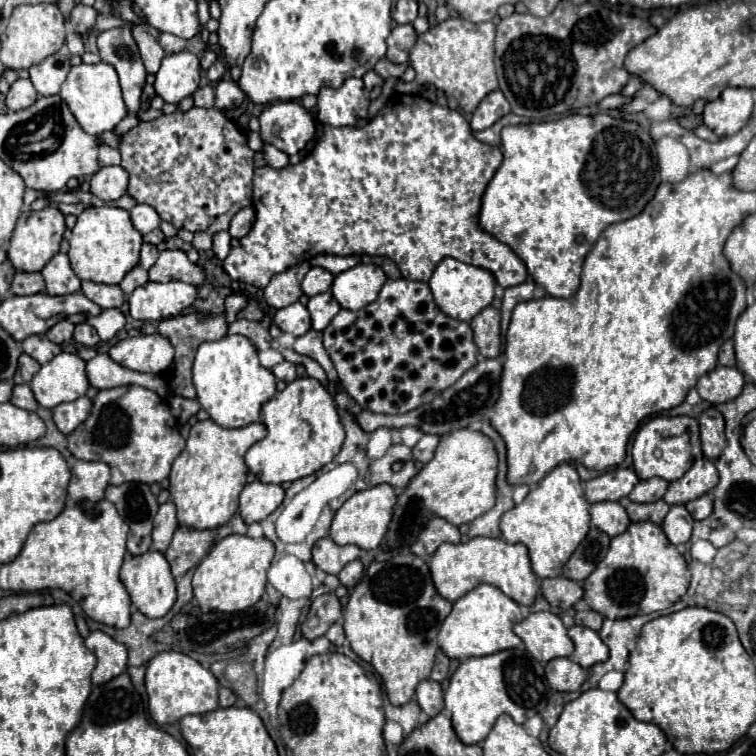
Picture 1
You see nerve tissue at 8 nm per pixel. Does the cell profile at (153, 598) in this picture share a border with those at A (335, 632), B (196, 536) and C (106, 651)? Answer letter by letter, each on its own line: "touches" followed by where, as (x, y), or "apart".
A: apart
B: touches (169, 566)
C: apart

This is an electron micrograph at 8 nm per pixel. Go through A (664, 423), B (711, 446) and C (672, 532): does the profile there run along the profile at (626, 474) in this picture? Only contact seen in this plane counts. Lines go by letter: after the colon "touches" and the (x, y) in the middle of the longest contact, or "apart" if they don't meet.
A: touches (635, 472)
B: apart
C: apart

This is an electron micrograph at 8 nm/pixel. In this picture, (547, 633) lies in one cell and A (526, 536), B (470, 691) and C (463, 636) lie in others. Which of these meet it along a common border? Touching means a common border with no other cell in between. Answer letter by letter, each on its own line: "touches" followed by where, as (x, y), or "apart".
A: apart
B: touches (532, 655)
C: touches (516, 633)

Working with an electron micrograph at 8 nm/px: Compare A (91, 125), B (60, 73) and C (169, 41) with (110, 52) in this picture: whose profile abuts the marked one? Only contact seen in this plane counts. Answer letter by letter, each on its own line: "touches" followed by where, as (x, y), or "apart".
A: touches (119, 84)
B: apart
C: apart

